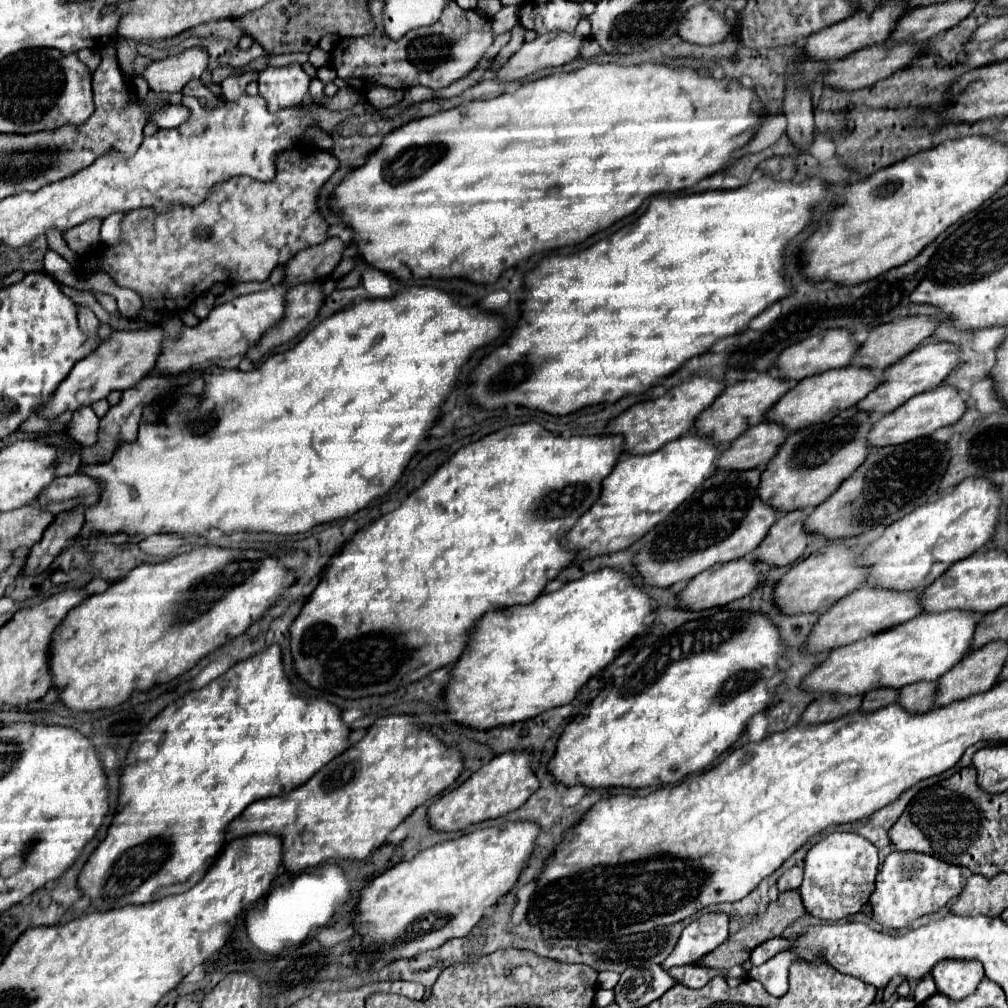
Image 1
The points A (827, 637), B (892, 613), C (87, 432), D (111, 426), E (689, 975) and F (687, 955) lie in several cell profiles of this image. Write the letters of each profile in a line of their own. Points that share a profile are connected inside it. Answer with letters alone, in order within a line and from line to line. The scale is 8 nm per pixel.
A B
C
D
E
F

